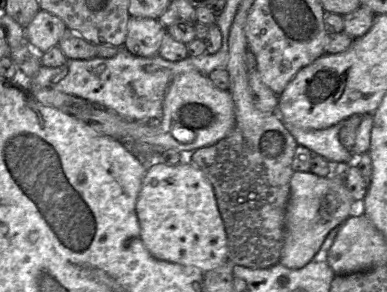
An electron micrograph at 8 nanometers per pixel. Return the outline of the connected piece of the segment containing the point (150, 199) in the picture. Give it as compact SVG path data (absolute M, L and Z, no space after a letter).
M161 161L147 167L136 202L140 236L148 252L156 259L198 268L203 273L228 261L227 234L218 209L214 188L194 164L168 165Z

